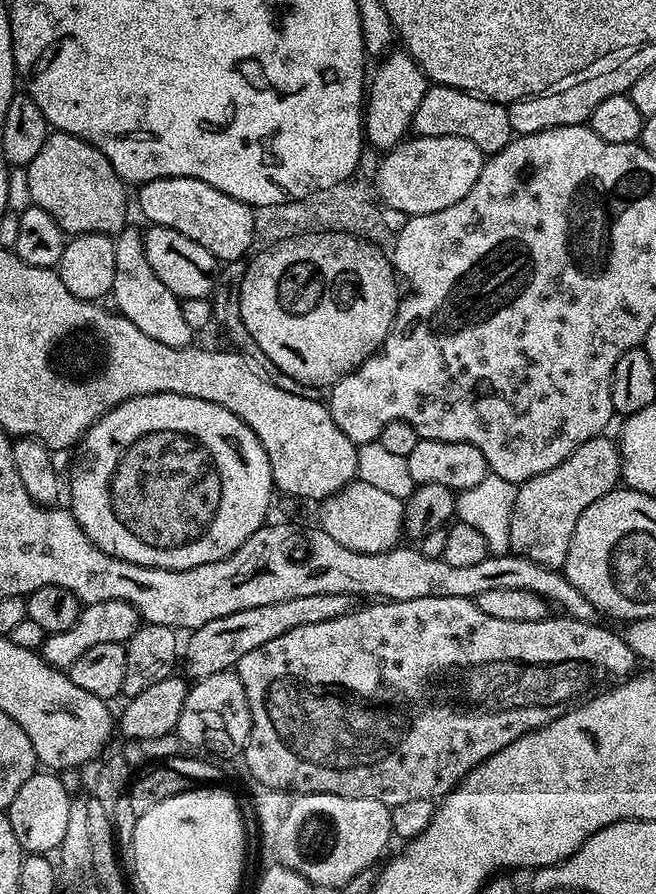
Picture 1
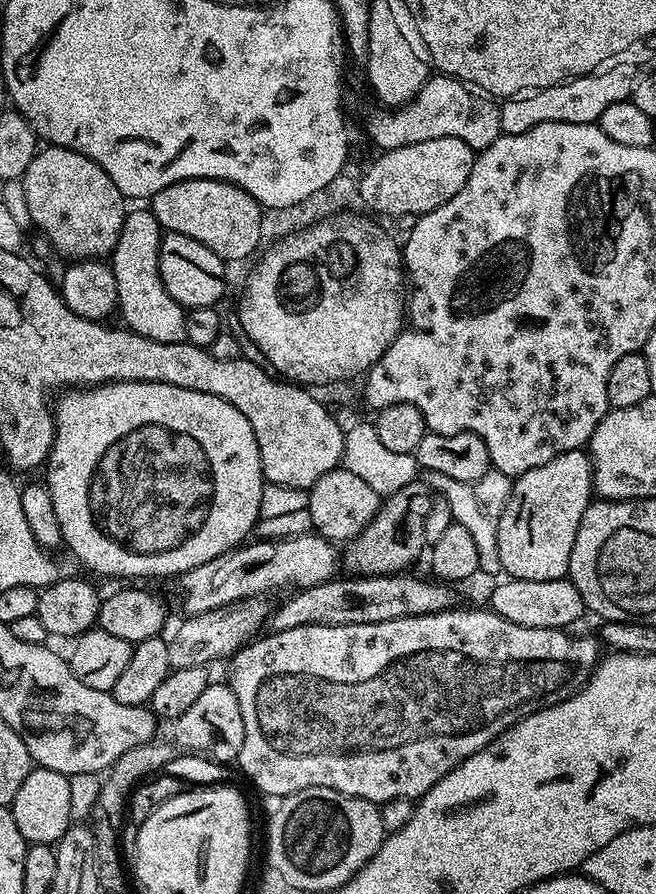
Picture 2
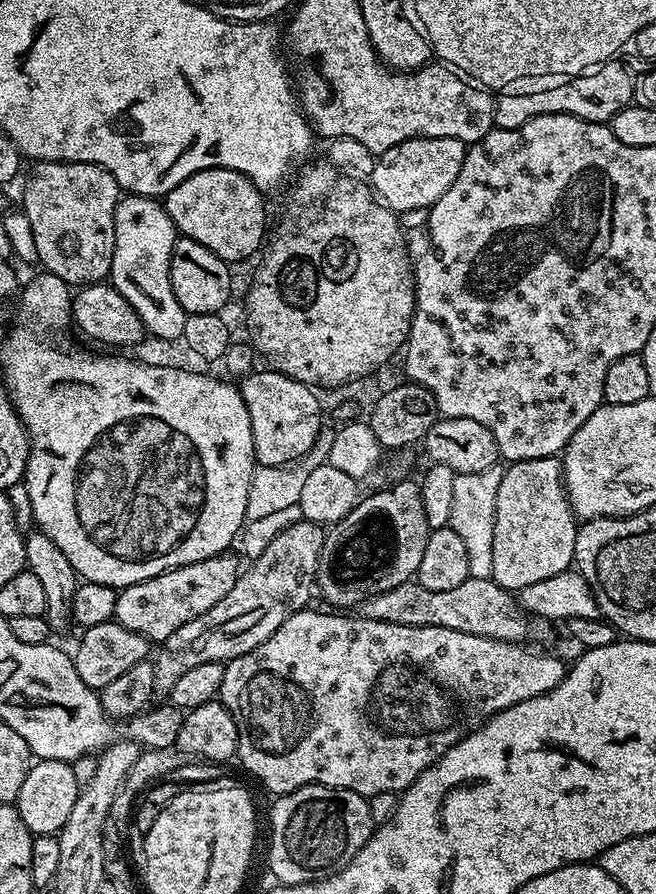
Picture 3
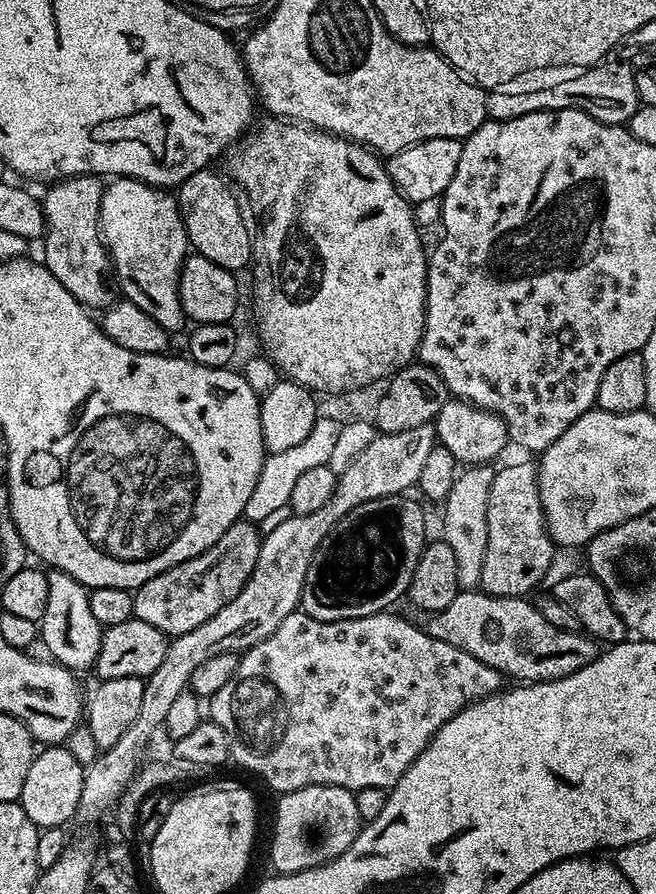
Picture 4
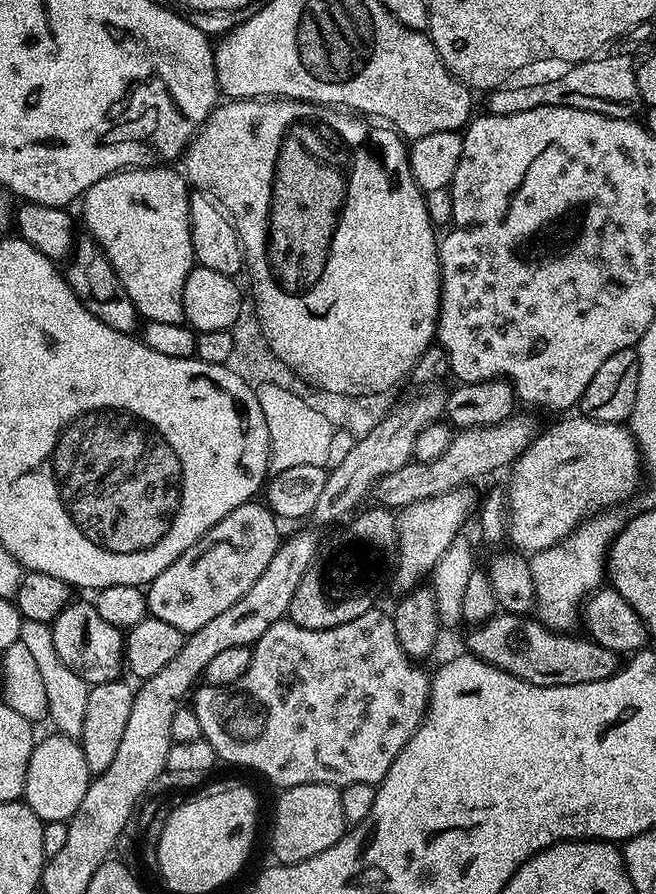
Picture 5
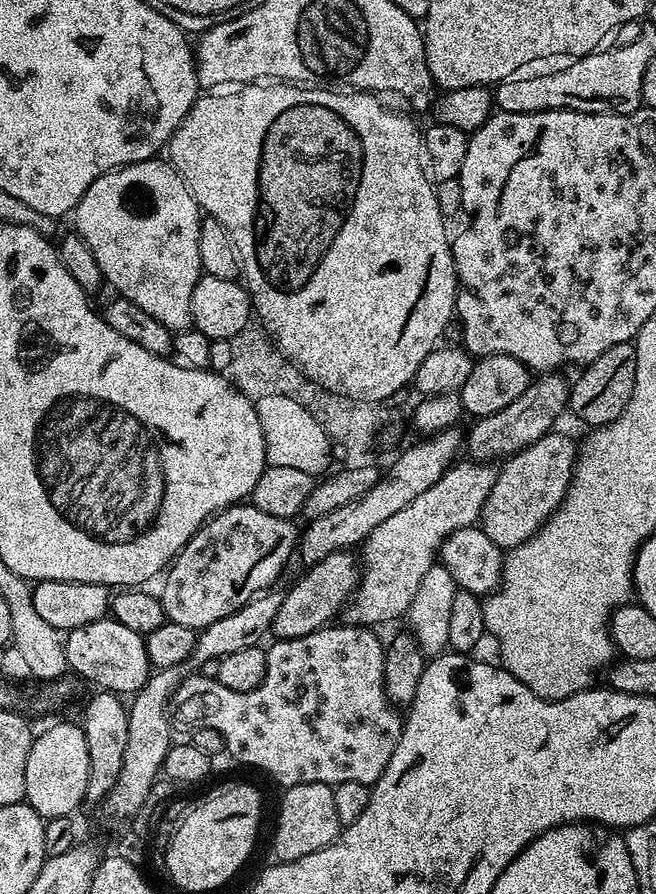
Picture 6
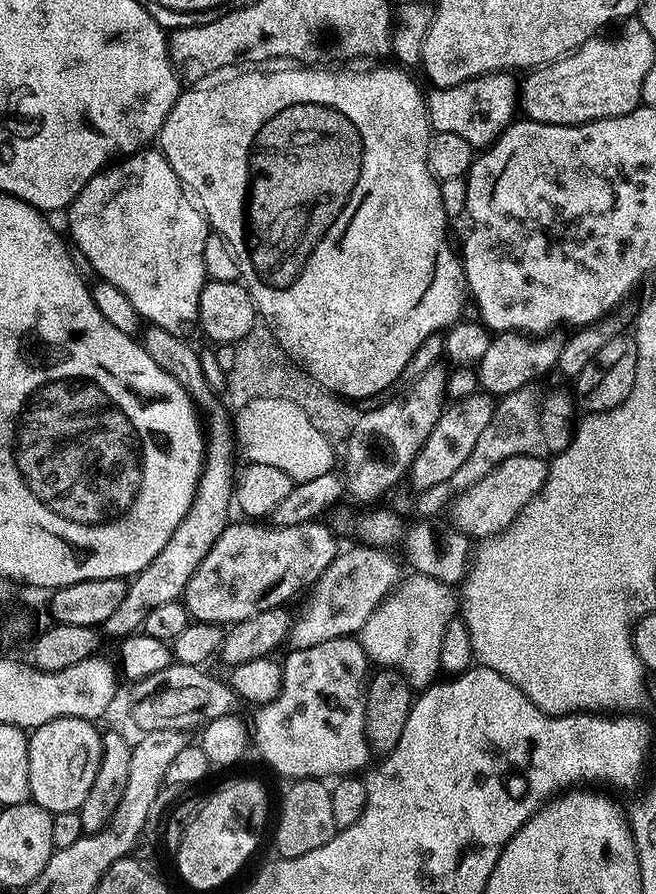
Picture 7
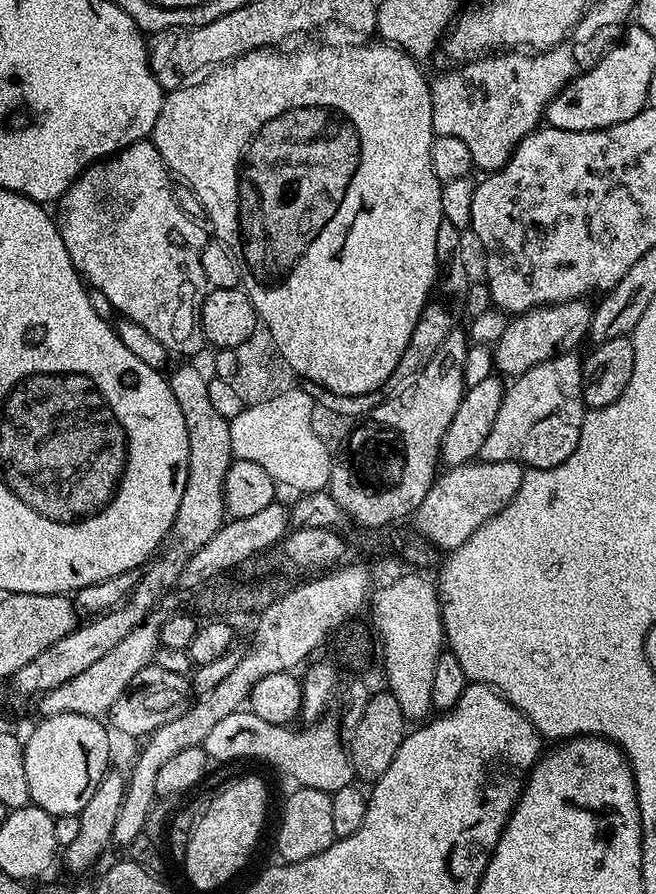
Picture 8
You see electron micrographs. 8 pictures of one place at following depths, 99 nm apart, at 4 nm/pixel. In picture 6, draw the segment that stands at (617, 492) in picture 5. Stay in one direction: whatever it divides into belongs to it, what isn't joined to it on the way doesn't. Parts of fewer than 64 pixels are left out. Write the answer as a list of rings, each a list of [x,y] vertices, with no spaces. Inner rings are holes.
[[[560,430],[547,432],[538,442],[534,442],[521,452],[515,452],[513,456],[507,457],[499,465],[495,473],[496,481],[486,498],[484,508],[480,511],[479,527],[484,533],[502,550],[516,548],[522,542],[526,542],[546,523],[554,514],[554,510],[563,502],[568,493],[568,487],[572,481],[572,474],[576,471],[576,453],[578,451],[577,441],[563,436]]]

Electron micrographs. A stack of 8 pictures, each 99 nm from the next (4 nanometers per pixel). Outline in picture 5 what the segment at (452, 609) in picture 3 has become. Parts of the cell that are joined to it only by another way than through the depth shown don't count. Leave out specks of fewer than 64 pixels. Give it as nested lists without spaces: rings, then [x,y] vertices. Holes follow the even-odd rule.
[[[495,614],[489,617],[482,626],[473,627],[472,633],[468,636],[468,648],[467,651],[473,656],[477,656],[480,660],[484,660],[488,664],[492,664],[495,668],[500,668],[504,672],[509,672],[514,674],[518,678],[522,678],[526,682],[531,684],[537,684],[538,686],[578,686],[579,684],[585,684],[586,682],[602,682],[603,680],[610,679],[616,672],[619,672],[622,667],[622,660],[617,653],[606,650],[606,646],[601,644],[596,644],[591,638],[583,638],[584,640],[579,640],[578,637],[568,636],[572,634],[557,634],[555,631],[552,631],[550,628],[541,624],[537,619],[531,618],[532,620],[526,620],[530,618],[525,618],[520,614]]]

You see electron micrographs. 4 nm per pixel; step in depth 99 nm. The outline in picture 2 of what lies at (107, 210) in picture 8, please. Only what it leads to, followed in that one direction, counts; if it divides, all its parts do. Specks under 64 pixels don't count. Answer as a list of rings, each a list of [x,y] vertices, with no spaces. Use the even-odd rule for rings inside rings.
[[[136,206],[127,213],[116,249],[112,251],[110,263],[112,273],[116,279],[118,290],[118,312],[124,315],[123,323],[131,331],[142,338],[154,342],[167,344],[185,343],[186,322],[184,317],[186,309],[162,286],[162,278],[158,270],[158,254],[160,253],[160,238],[162,229],[154,214],[147,207]]]

